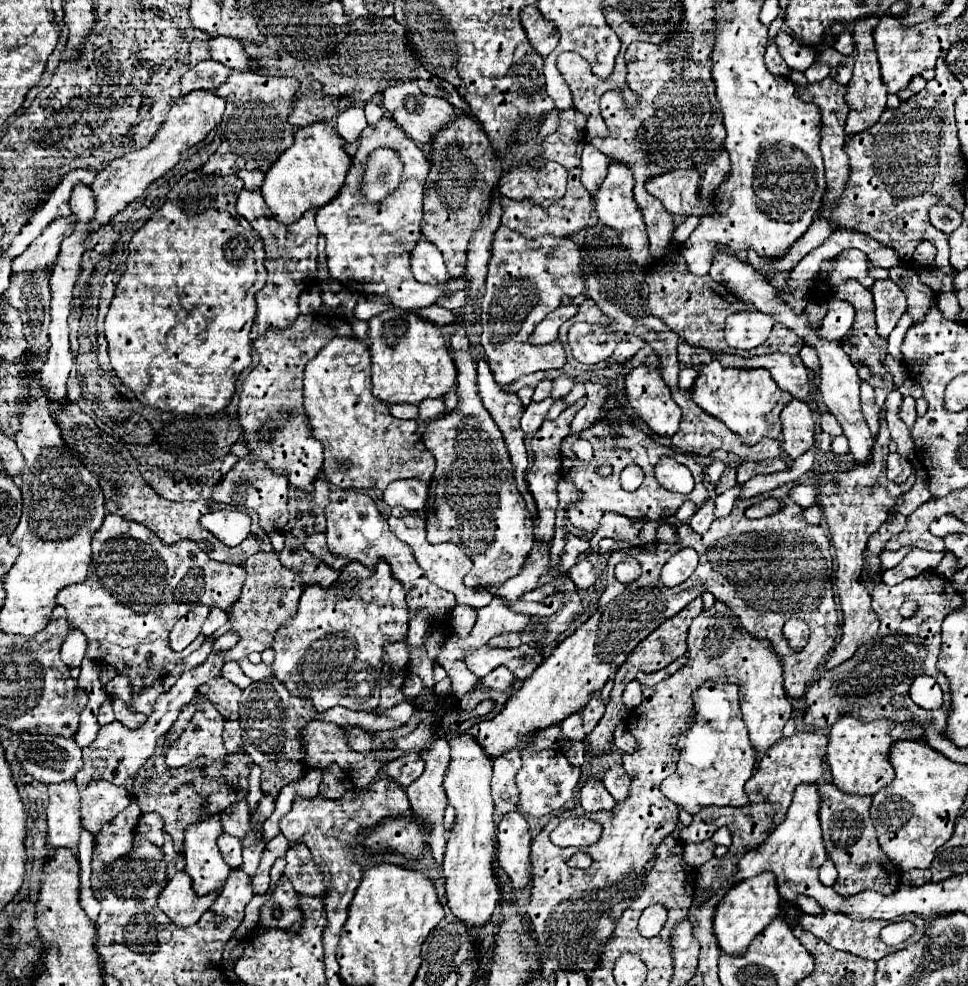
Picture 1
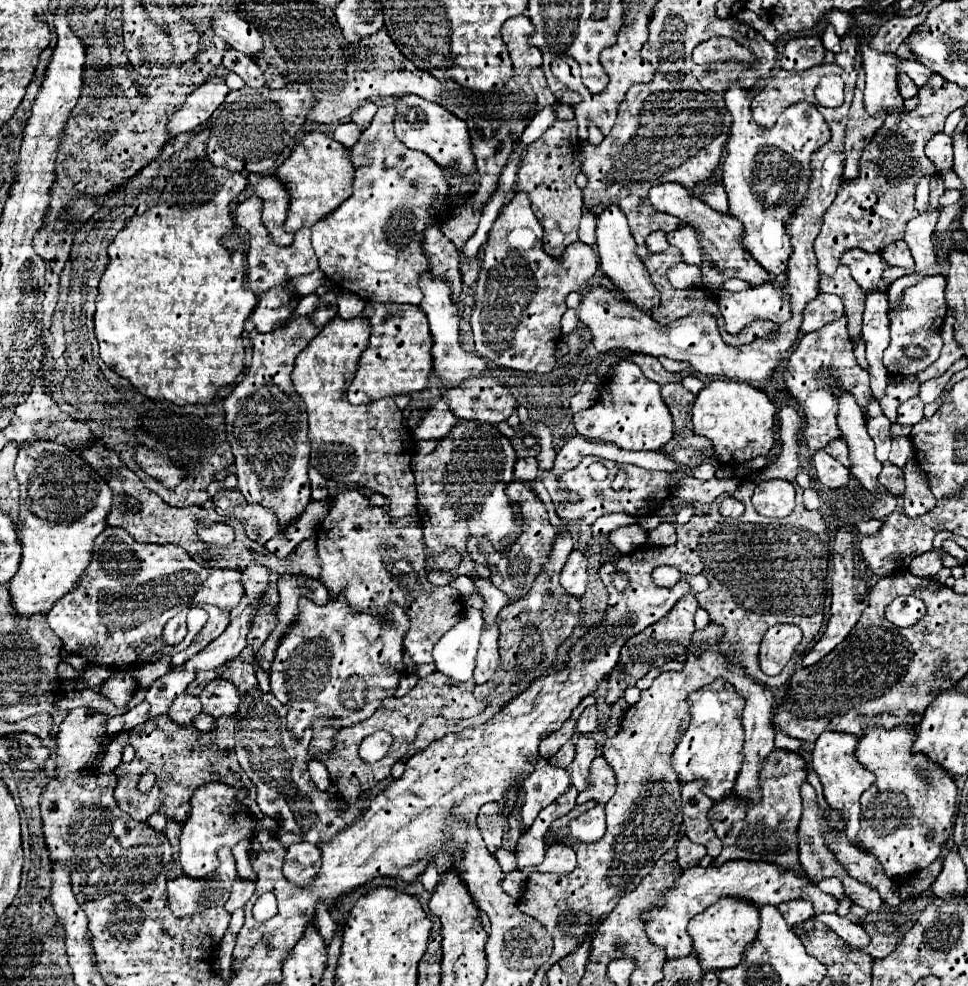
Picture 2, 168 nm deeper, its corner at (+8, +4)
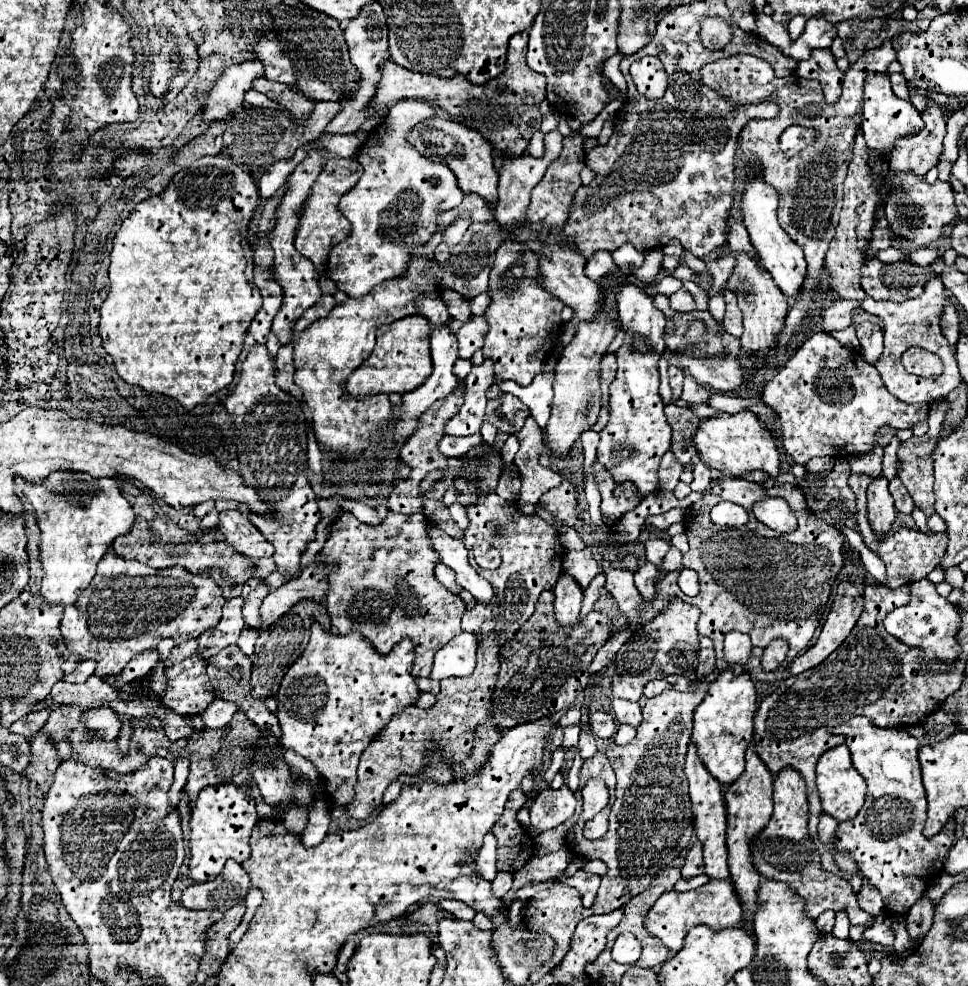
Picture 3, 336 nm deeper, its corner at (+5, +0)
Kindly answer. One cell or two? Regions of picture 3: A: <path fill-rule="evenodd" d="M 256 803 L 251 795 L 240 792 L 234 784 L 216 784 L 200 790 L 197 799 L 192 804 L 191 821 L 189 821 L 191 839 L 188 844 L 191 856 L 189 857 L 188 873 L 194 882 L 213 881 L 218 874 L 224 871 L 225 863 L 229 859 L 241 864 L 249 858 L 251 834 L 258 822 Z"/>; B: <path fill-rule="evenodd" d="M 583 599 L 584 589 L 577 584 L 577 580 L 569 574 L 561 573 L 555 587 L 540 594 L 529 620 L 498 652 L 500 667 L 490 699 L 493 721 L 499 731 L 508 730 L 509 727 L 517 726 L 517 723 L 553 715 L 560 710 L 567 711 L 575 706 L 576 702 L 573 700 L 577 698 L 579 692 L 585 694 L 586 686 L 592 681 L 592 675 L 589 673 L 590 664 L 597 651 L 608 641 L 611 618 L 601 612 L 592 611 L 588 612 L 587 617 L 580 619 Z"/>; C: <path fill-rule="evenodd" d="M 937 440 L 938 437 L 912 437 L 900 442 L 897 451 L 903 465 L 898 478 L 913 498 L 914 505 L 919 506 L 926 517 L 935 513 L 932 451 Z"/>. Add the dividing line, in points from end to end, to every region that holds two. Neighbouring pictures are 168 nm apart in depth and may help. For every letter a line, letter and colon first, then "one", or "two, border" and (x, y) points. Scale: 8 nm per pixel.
A: one
B: two, border (552, 588), (554, 617), (562, 625), (575, 623), (580, 619)
C: one

